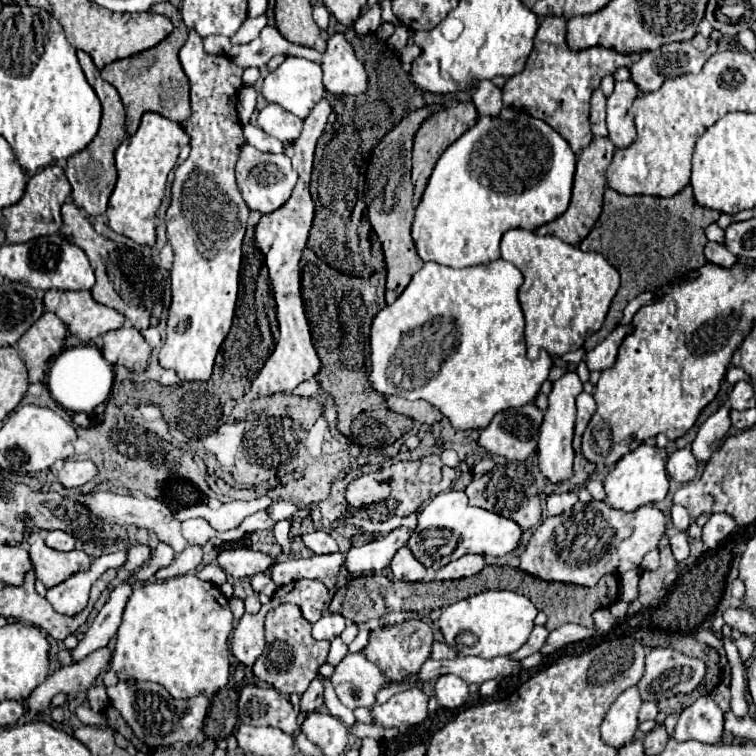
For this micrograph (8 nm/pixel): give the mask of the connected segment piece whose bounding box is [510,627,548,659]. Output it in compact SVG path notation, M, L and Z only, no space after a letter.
M534 627L528 641L514 653L510 653L510 659L524 659L536 651L540 651L540 647L546 643L546 637L548 637L548 629L546 627Z

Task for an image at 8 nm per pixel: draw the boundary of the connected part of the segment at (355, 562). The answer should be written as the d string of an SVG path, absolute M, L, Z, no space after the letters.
M398 527L392 533L388 533L384 539L376 539L362 547L352 547L346 553L344 569L348 569L350 573L376 575L390 565L396 551L404 547L408 539L410 539L410 531L406 527Z

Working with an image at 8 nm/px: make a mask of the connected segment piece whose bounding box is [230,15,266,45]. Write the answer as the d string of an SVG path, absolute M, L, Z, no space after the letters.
M256 17L256 19L246 19L246 23L242 23L242 27L230 37L232 45L244 45L250 43L252 39L256 39L260 35L260 31L266 25L266 17Z

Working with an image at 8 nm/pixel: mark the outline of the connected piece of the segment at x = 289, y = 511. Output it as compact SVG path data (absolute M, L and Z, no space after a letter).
M277 501L270 505L270 516L275 522L288 517L300 517L303 519L310 513L310 508L298 508L292 502Z

